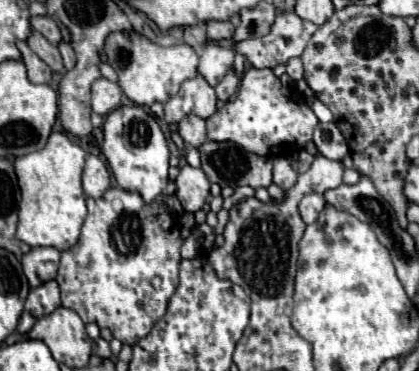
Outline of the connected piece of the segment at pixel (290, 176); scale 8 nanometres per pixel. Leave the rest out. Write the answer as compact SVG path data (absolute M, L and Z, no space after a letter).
M276 157L274 159L274 183L282 189L292 189L296 183L296 173L292 171L290 163L286 157Z

